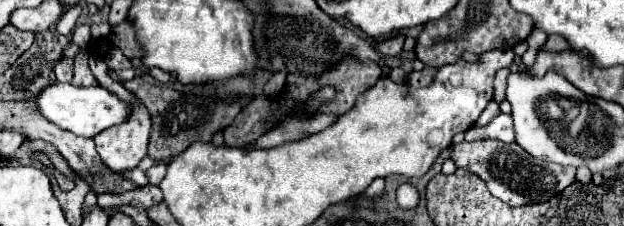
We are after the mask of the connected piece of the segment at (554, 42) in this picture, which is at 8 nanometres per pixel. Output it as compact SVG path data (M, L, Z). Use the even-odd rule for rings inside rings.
M550 35L548 41L546 41L538 51L542 51L542 49L548 49L548 51L562 51L562 49L568 49L568 43L566 43L566 39L560 37L560 35Z

